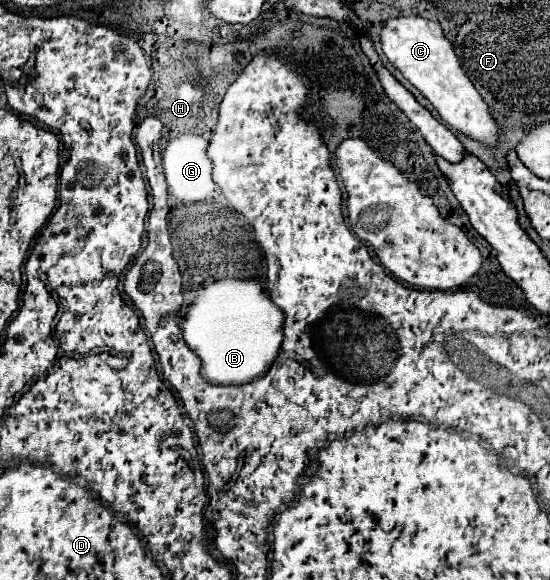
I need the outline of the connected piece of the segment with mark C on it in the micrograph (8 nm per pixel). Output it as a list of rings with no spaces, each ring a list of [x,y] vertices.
[[[400,16],[384,22],[380,32],[382,52],[394,68],[438,110],[438,114],[456,130],[466,136],[494,146],[498,140],[498,124],[490,118],[488,106],[470,82],[470,78],[460,68],[452,44],[444,38],[442,28],[436,22],[424,20],[420,16]]]

